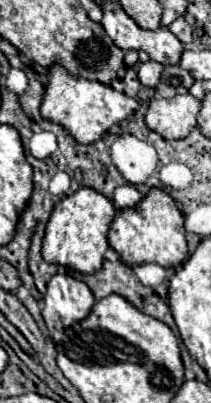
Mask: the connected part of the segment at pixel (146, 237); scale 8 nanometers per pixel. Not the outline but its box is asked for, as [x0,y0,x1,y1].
[108,189,188,269]

